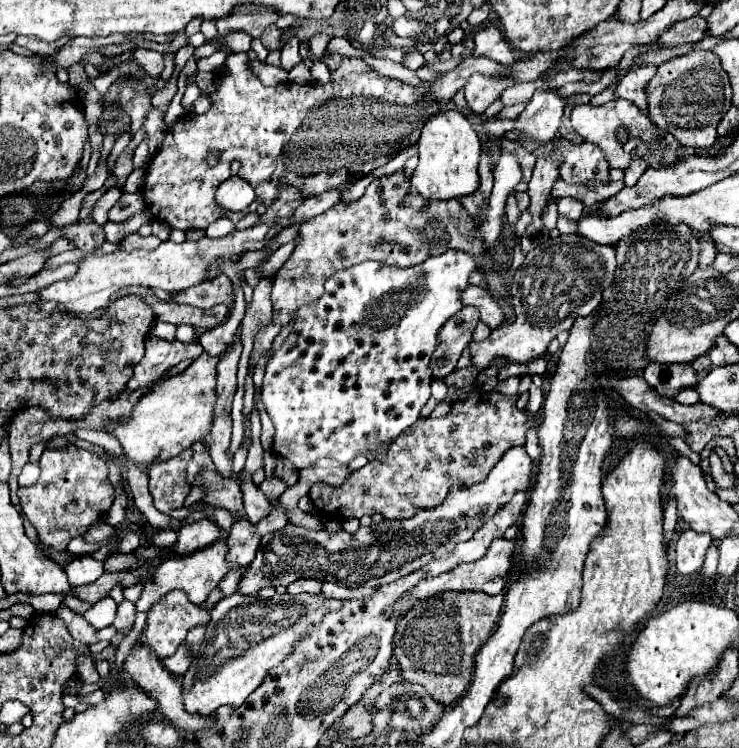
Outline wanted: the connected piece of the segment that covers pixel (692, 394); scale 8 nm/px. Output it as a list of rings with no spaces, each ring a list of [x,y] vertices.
[[[682,388],[682,390],[674,396],[674,400],[680,402],[680,404],[696,404],[696,402],[700,402],[694,388]]]

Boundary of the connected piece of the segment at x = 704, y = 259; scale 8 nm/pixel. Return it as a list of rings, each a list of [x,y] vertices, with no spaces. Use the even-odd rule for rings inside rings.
[[[702,238],[700,240],[700,260],[698,260],[698,268],[706,268],[714,262],[716,258],[716,246],[712,240],[706,240]]]

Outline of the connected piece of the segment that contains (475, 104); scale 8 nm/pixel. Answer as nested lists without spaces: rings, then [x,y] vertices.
[[[474,74],[468,78],[464,86],[466,102],[474,116],[482,116],[486,108],[508,88],[508,80],[498,78],[484,78],[482,74]]]

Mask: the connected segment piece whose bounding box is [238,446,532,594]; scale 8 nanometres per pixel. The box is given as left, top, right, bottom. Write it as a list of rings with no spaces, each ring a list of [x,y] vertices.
[[[514,446],[496,464],[492,474],[474,486],[452,486],[442,504],[434,508],[420,508],[408,520],[382,520],[380,524],[360,526],[358,532],[350,534],[346,530],[310,530],[302,526],[288,524],[280,532],[268,534],[260,540],[254,562],[238,584],[238,592],[256,594],[262,586],[288,586],[298,578],[316,578],[336,582],[346,588],[376,588],[382,582],[394,582],[404,574],[410,574],[432,558],[448,554],[458,542],[468,540],[486,518],[510,502],[516,492],[530,488],[532,478],[532,458],[526,454],[524,446]]]

